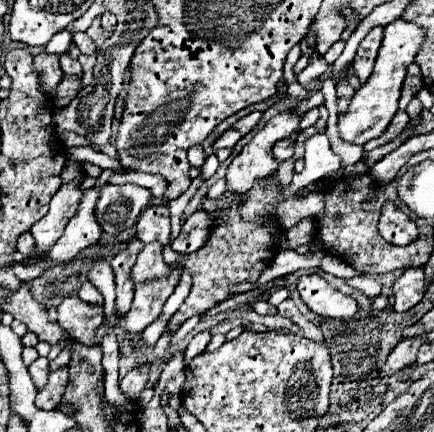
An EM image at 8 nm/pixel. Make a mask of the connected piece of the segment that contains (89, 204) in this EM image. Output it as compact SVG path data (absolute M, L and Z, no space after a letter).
M87 188L83 192L83 198L79 202L77 212L69 220L63 236L55 242L55 246L47 252L49 258L57 260L63 258L63 264L69 262L69 258L75 258L83 248L97 242L101 238L101 226L95 220L95 204L99 200L101 188Z

